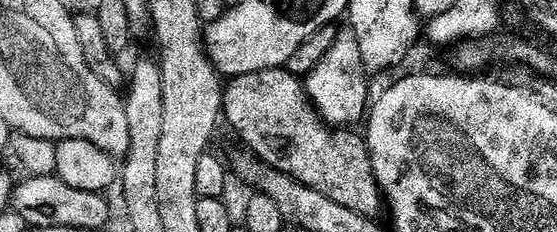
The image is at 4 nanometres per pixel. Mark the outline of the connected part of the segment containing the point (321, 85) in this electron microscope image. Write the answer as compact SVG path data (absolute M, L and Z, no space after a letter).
M350 27L344 30L332 41L332 46L324 53L324 58L312 69L312 74L306 77L308 98L315 105L317 113L329 126L356 127L365 120L370 109L368 97L368 80L370 74L364 68L362 51L358 51L358 39Z

